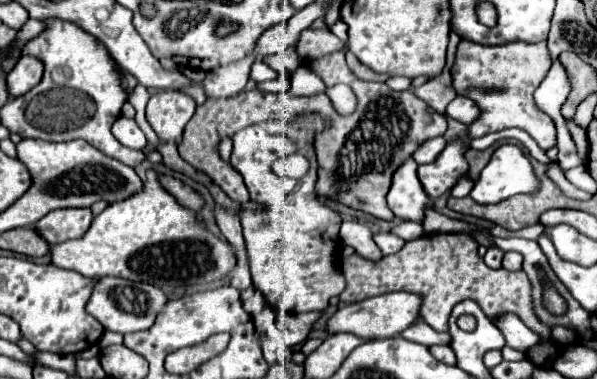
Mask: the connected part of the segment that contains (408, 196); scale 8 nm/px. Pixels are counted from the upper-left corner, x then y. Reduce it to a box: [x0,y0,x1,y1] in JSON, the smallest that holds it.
[388,158,428,222]

